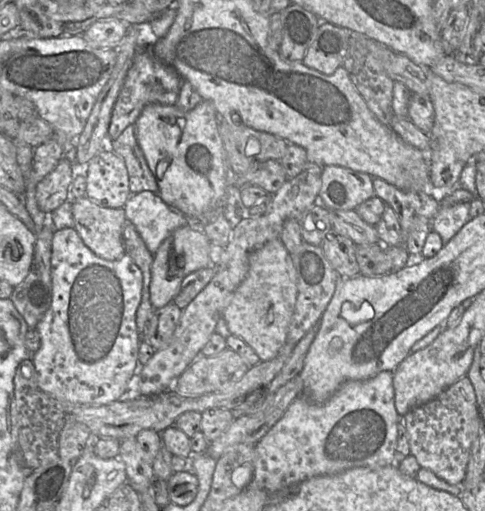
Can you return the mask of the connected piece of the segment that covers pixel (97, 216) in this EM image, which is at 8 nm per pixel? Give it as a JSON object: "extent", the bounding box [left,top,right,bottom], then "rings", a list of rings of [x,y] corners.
{"extent":[73,197,127,261],"rings":[[[88,197],[73,200],[74,228],[84,244],[98,257],[114,261],[125,254],[123,228],[127,221],[123,208],[105,208]]]}

